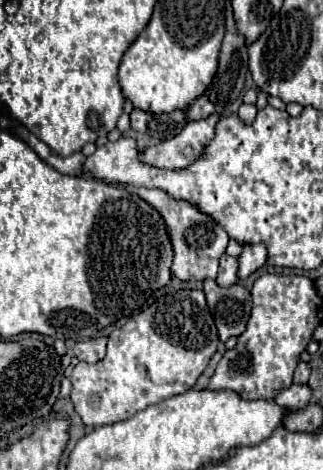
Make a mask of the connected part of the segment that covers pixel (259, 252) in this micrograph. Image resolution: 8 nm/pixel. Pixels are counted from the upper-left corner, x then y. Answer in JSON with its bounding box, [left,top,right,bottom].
[237,245,267,281]

